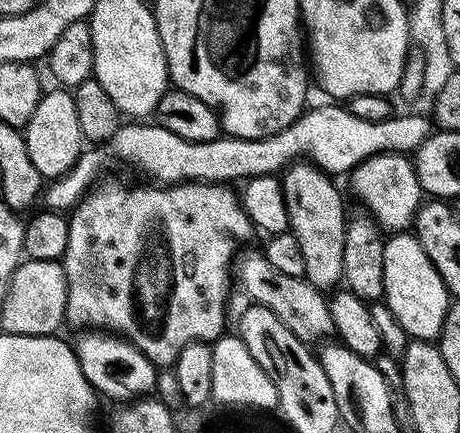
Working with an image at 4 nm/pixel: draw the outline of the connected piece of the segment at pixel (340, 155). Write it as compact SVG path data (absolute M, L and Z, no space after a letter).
M328 104L332 105L309 108L282 131L262 139L222 135L210 143L190 143L174 135L174 131L166 131L166 127L155 123L121 124L120 130L103 147L85 148L71 171L55 178L47 186L42 197L43 204L57 211L75 209L84 194L97 184L96 176L103 171L108 157L112 161L125 161L126 164L133 165L138 172L148 176L145 178L149 182L162 185L178 185L190 181L243 183L250 177L271 177L279 174L301 159L307 159L323 173L348 175L354 167L358 167L358 163L379 153L411 154L434 129L433 122L420 113L412 113L409 117L389 115L383 121L371 121L358 119L358 115L354 115L343 104Z

